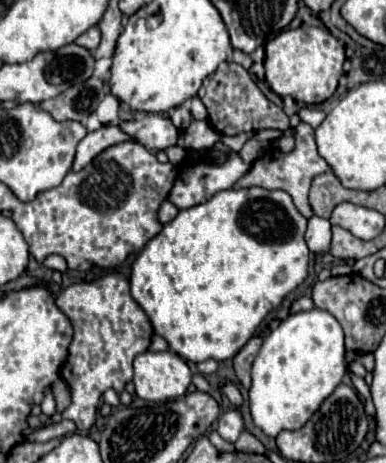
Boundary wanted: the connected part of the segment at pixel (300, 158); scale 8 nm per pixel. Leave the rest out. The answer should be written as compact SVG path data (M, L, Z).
M300 123L296 127L296 147L292 153L280 153L276 147L270 147L264 151L264 155L252 163L252 169L242 177L238 179L238 183L234 185L234 189L250 189L250 187L264 187L264 189L280 189L280 191L286 191L296 209L306 217L310 219L312 217L312 209L310 209L310 203L308 203L308 189L310 189L310 181L314 175L318 173L324 173L328 171L328 163L318 155L316 151L316 143L314 143L314 129L306 123Z

